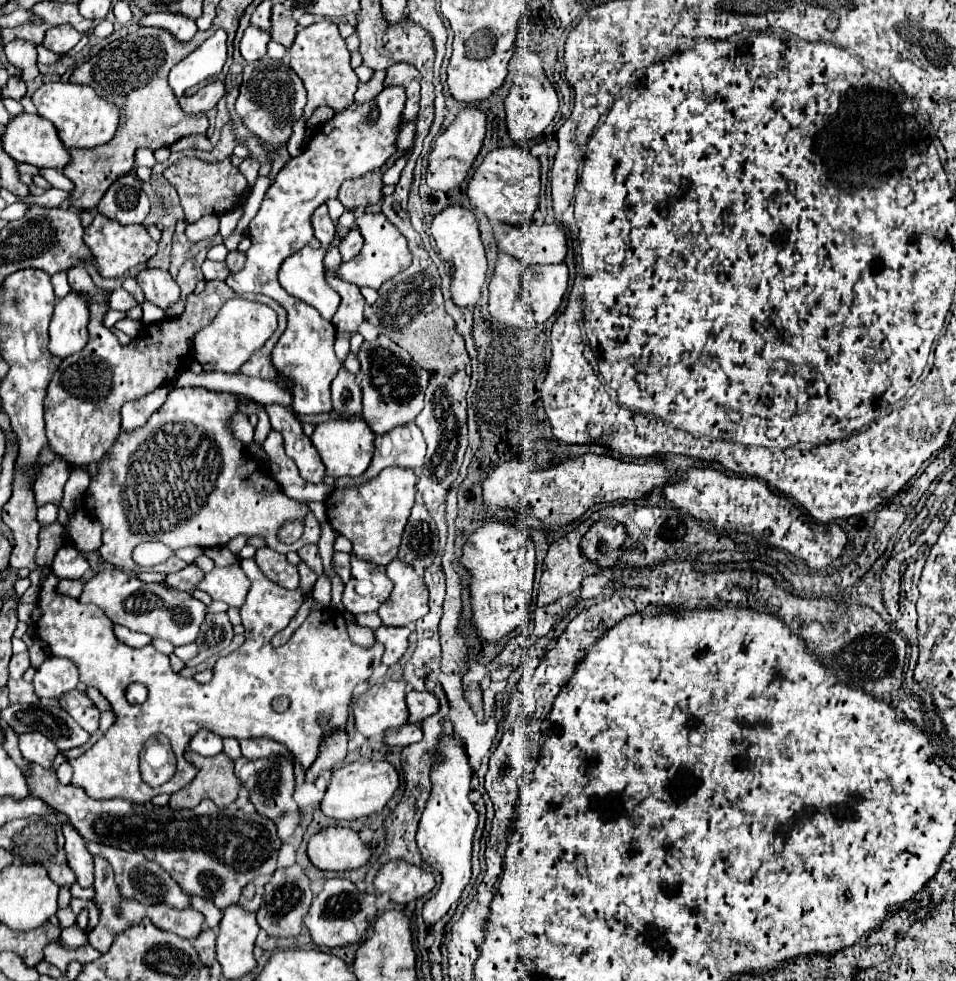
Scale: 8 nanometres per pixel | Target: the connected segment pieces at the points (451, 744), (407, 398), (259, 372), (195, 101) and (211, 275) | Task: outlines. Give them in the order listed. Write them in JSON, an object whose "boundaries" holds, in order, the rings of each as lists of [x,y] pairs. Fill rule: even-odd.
{"boundaries":[[[[444,736],[440,742],[442,746],[438,750],[444,754],[444,760],[438,762],[438,766],[434,766],[432,772],[434,788],[416,834],[422,860],[442,874],[442,884],[438,892],[434,894],[434,898],[428,898],[422,908],[422,918],[428,928],[432,928],[452,908],[452,904],[458,902],[462,890],[470,880],[472,838],[478,824],[478,812],[474,810],[474,804],[468,800],[470,778],[472,778],[472,766],[468,762],[468,756],[462,750],[462,746],[454,740],[454,736]]],[[[378,336],[372,342],[362,342],[360,352],[360,386],[362,386],[362,416],[374,434],[384,434],[394,426],[412,422],[424,406],[424,392],[428,386],[428,372],[412,360],[412,356],[396,346],[386,336]]],[[[264,296],[264,304],[268,304],[272,310],[278,310],[278,328],[276,328],[276,332],[272,334],[272,338],[268,338],[268,340],[264,342],[264,346],[258,348],[258,350],[252,354],[252,358],[242,366],[242,374],[266,378],[266,380],[280,380],[280,384],[284,386],[284,390],[288,390],[288,388],[290,388],[290,382],[286,382],[286,378],[282,378],[282,376],[276,372],[276,368],[272,366],[272,362],[270,362],[270,352],[272,352],[274,344],[278,342],[278,338],[280,338],[282,332],[284,332],[284,308],[282,308],[276,300],[268,298],[268,296]]],[[[212,82],[208,86],[204,86],[202,90],[198,90],[192,96],[180,94],[178,96],[178,104],[182,104],[186,114],[206,114],[208,110],[212,110],[218,100],[224,96],[224,82]]],[[[206,260],[206,280],[224,280],[226,276],[230,274],[226,262],[212,262],[212,260]]]]}

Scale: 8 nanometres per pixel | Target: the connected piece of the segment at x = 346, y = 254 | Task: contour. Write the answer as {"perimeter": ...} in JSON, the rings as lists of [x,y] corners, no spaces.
{"perimeter":[[[352,228],[346,236],[344,236],[344,240],[340,242],[340,254],[342,254],[342,260],[344,262],[348,262],[348,260],[352,260],[360,250],[362,250],[362,244],[364,244],[364,238],[362,238],[362,234],[360,234],[360,230],[358,228]]]}

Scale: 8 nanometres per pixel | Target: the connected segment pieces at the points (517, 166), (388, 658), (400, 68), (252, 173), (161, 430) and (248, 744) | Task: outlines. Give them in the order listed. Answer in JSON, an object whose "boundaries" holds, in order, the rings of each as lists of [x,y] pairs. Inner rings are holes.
{"boundaries":[[[[506,146],[492,150],[484,162],[476,168],[468,182],[470,204],[486,214],[490,222],[504,222],[512,226],[522,226],[532,222],[538,208],[540,194],[540,162],[528,150],[518,146]]],[[[378,626],[374,630],[374,638],[384,646],[384,656],[382,656],[382,664],[384,666],[392,666],[396,664],[402,654],[408,648],[408,636],[410,636],[410,628],[396,628],[396,626]]],[[[394,64],[386,72],[384,88],[386,86],[402,86],[406,90],[406,106],[402,112],[402,124],[410,122],[418,114],[418,102],[420,102],[420,74],[410,64]]],[[[244,158],[242,164],[238,166],[238,170],[246,176],[250,188],[254,186],[254,182],[256,182],[256,178],[258,178],[258,168],[260,168],[260,164],[258,164],[258,160],[254,160],[254,158]]],[[[172,388],[166,402],[156,410],[146,426],[132,432],[120,432],[118,442],[100,458],[98,472],[92,478],[86,496],[82,498],[84,510],[102,524],[102,546],[100,554],[106,562],[126,570],[126,572],[160,572],[170,574],[184,569],[187,564],[176,556],[170,556],[164,564],[142,568],[132,560],[132,550],[142,542],[162,542],[170,550],[184,546],[224,546],[238,534],[260,534],[266,538],[272,550],[286,554],[290,550],[298,552],[304,544],[320,540],[320,524],[304,502],[290,500],[282,494],[278,484],[268,476],[264,464],[256,458],[246,458],[242,454],[244,446],[232,436],[228,419],[237,410],[236,394],[208,388]],[[288,520],[302,520],[304,533],[298,542],[284,544],[278,540],[278,530]]],[[[248,738],[240,742],[242,754],[246,758],[266,758],[270,754],[286,754],[286,746],[280,742],[274,742],[272,738]]]]}

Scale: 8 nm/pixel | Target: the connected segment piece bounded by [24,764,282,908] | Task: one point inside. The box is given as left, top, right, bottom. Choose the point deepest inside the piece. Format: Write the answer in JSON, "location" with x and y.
{"location":[214,852]}

